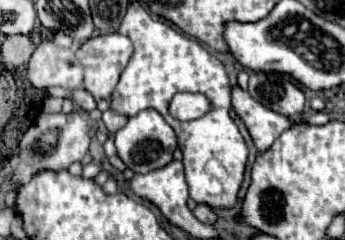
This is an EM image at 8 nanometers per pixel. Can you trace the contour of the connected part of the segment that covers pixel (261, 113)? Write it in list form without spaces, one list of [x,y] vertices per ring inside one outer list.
[[[240,87],[232,89],[232,107],[244,121],[244,125],[250,131],[250,137],[260,153],[270,149],[270,145],[290,127],[288,117],[264,107],[262,103],[252,99],[248,91],[242,91]]]

